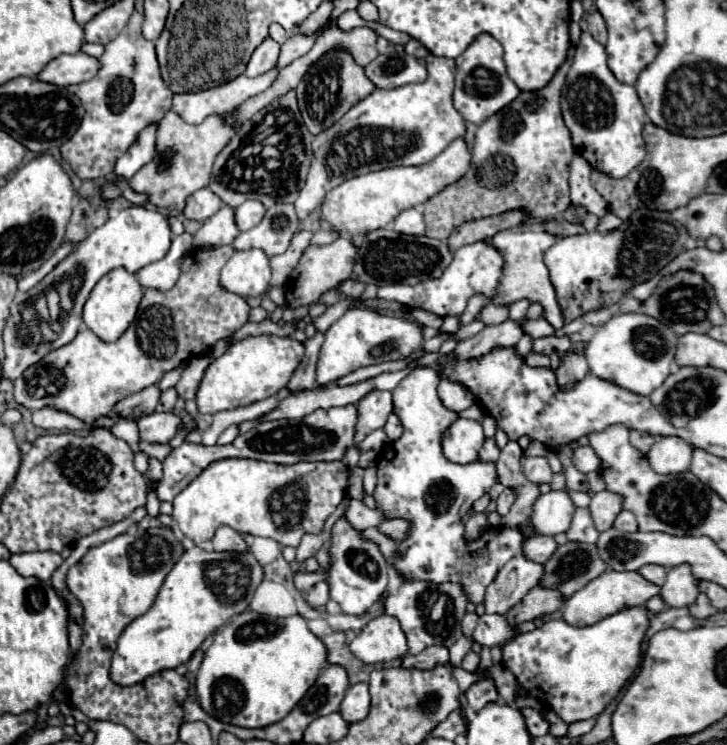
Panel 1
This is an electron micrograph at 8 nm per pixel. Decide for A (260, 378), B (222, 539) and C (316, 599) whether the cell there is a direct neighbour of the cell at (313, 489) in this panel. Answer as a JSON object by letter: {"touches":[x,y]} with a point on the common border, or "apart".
{"A":"apart","B":{"touches":[226,526]},"C":"apart"}

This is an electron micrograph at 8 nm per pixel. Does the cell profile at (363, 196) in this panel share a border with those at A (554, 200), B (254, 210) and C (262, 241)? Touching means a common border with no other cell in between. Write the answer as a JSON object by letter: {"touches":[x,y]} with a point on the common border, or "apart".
{"A":{"touches":[452,183]},"B":"apart","C":"apart"}

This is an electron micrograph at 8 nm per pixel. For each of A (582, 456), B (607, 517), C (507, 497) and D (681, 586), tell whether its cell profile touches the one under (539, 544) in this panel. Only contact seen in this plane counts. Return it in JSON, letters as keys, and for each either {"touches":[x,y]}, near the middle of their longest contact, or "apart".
{"A":"apart","B":"apart","C":"apart","D":"apart"}

